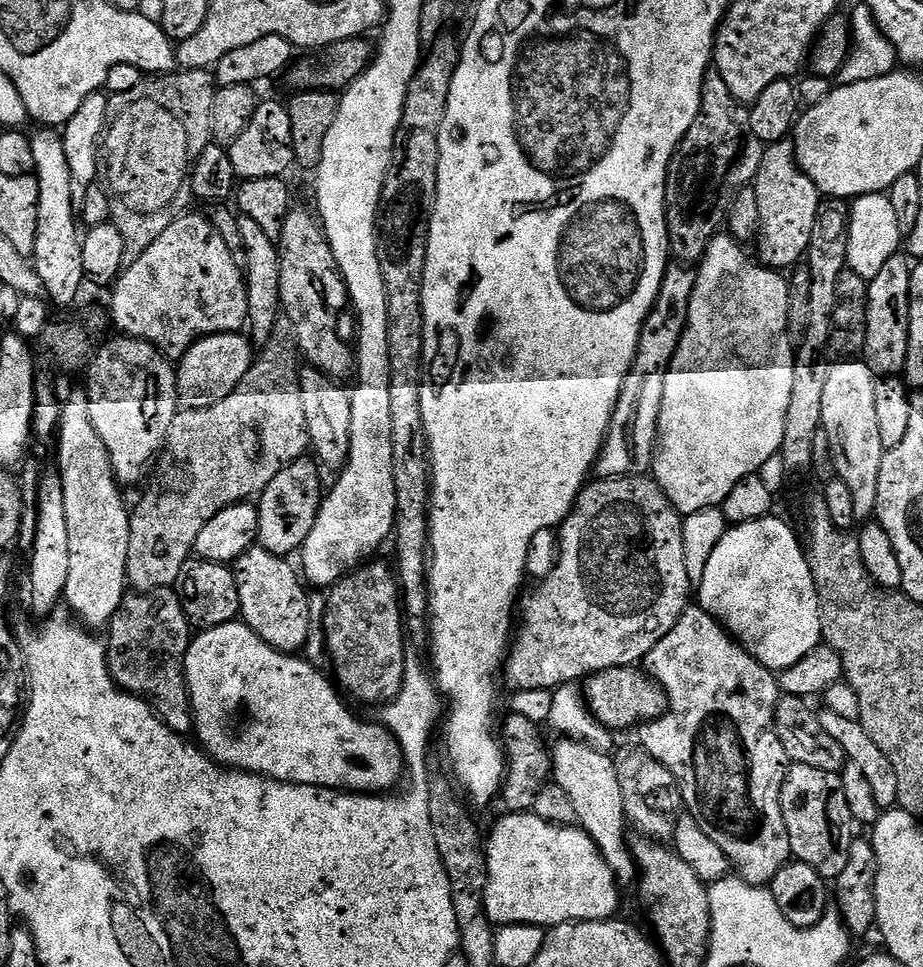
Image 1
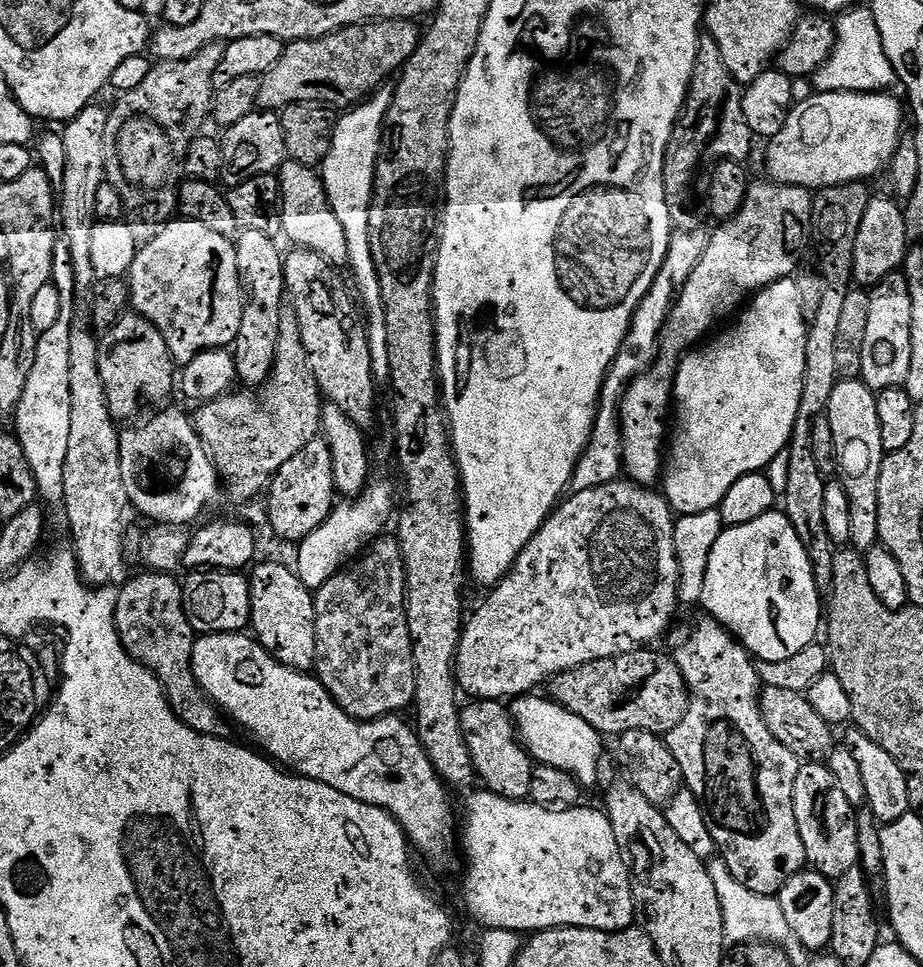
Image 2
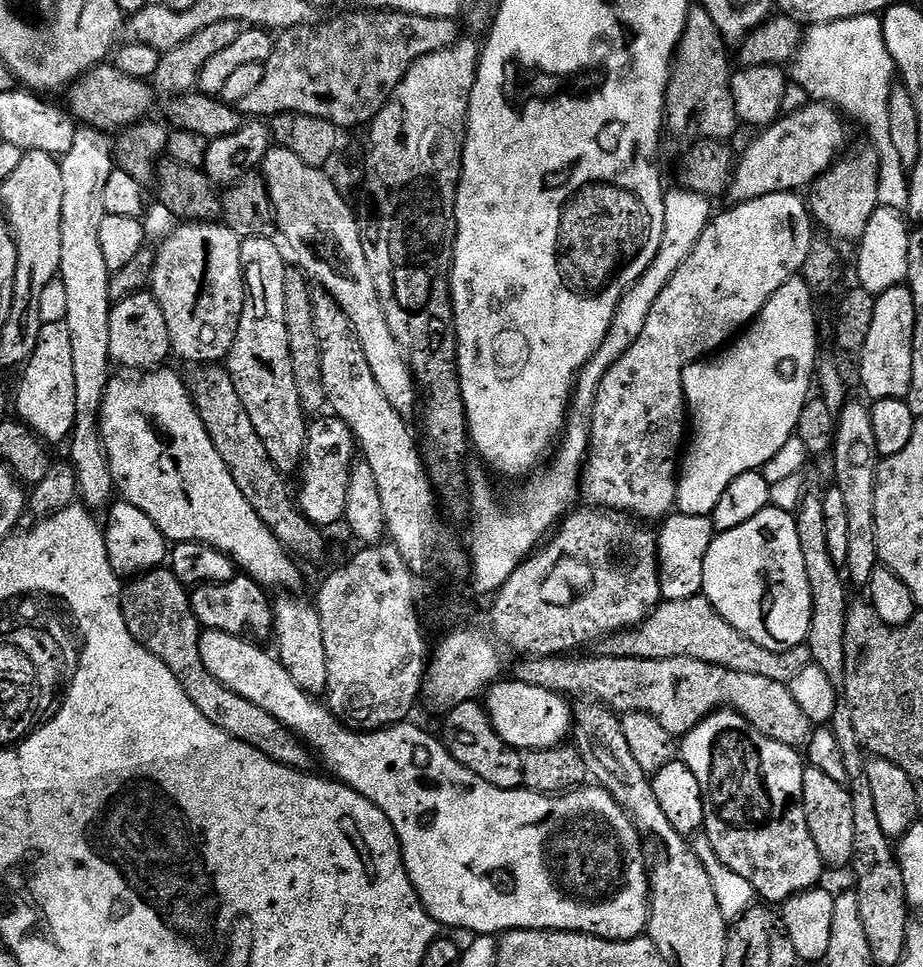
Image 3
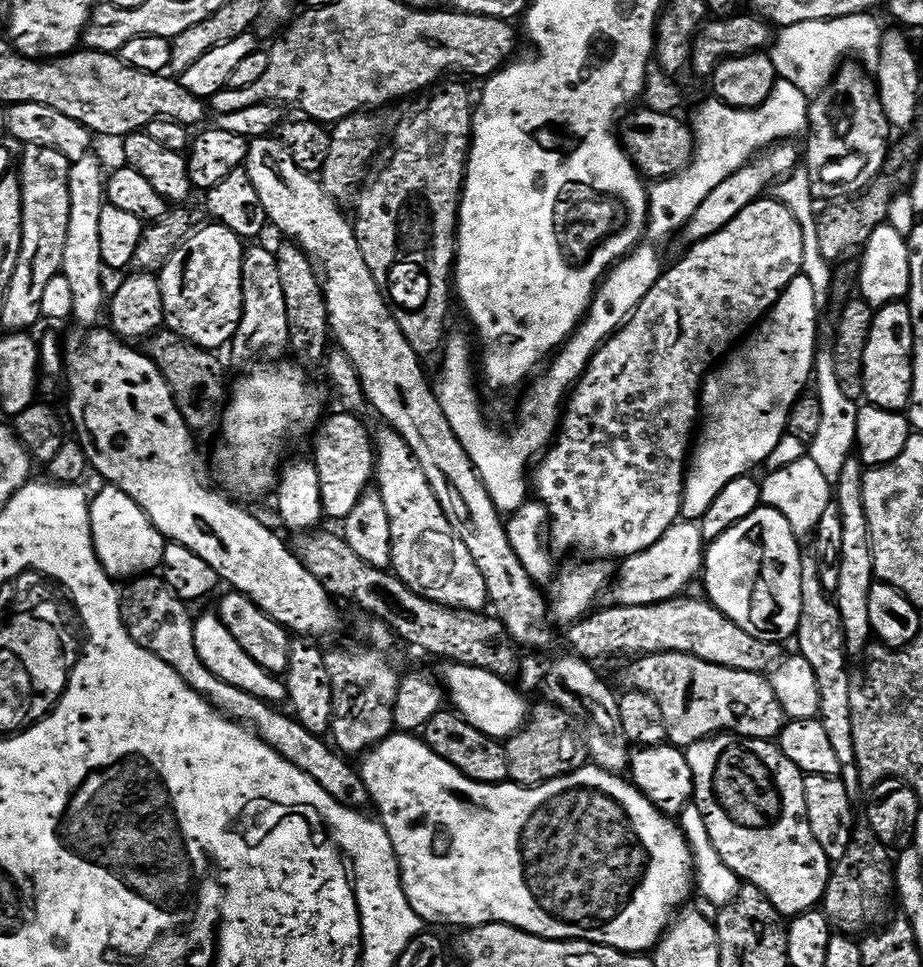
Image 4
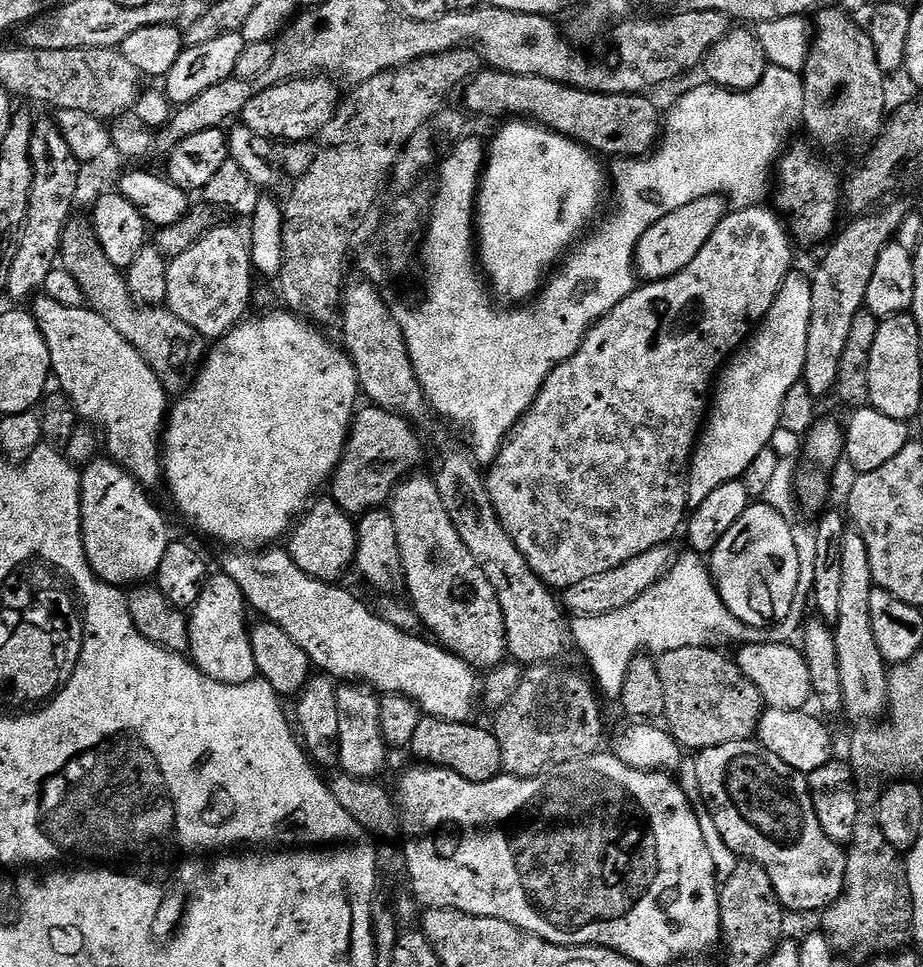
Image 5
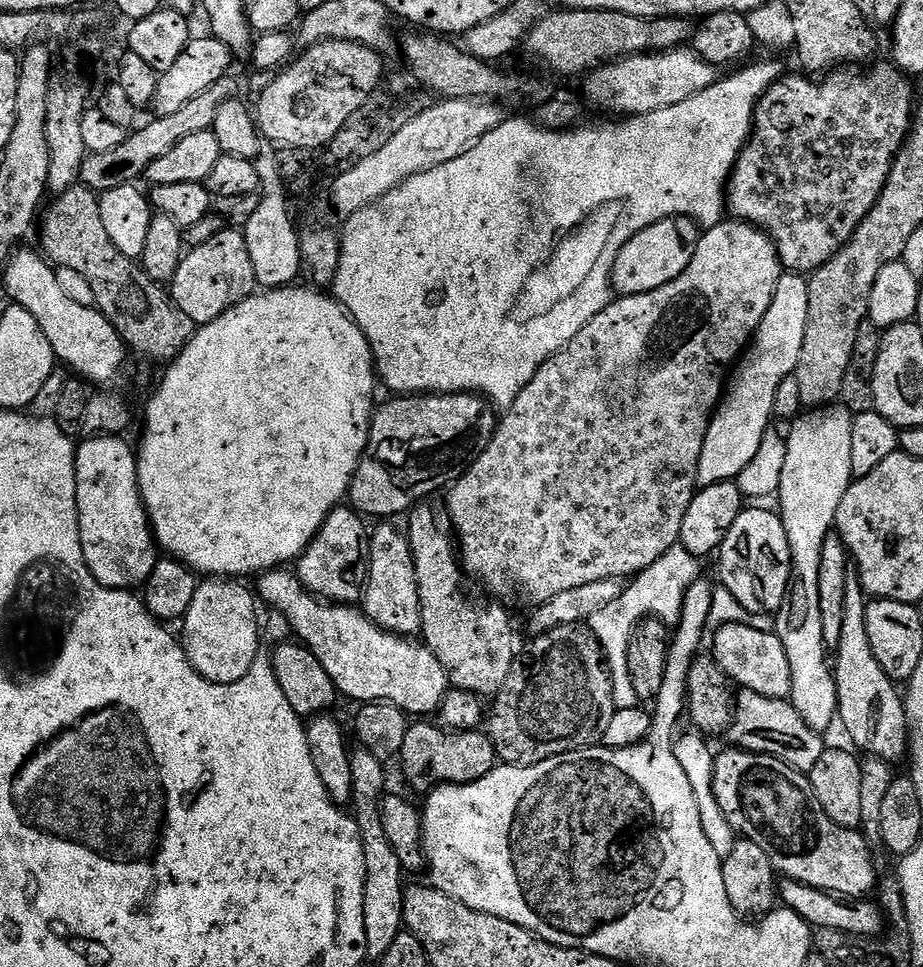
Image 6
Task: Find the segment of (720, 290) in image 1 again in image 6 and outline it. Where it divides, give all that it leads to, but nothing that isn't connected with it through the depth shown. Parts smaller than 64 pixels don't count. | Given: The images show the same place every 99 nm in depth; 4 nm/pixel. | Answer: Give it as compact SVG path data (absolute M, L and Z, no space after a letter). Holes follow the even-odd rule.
M785 271L780 275L770 310L766 310L766 318L762 318L751 344L735 365L734 375L727 381L720 406L706 430L706 442L702 446L702 458L698 458L696 475L700 488L721 484L724 480L735 481L742 470L750 466L750 458L758 454L762 434L770 431L774 420L772 412L778 386L784 378L793 375L798 366L802 338L806 338L809 306L808 280L799 272Z

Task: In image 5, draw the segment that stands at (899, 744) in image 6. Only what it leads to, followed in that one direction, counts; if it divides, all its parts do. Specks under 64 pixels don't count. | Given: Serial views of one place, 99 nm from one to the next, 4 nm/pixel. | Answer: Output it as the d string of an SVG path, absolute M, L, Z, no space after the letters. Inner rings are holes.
M845 527L842 538L842 591L834 633L837 642L838 676L844 695L843 711L848 712L850 719L860 720L856 722L879 721L888 710L890 668L878 650L878 642L874 642L874 625L870 623L870 594L873 587L870 553L866 551L866 541L856 528Z

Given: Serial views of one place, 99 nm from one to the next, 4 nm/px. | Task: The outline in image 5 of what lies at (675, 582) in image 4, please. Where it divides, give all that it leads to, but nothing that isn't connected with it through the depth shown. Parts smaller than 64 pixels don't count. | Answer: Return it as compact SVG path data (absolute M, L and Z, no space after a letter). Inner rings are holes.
M661 546L654 550L646 550L646 554L638 554L638 558L614 570L606 570L606 574L594 574L594 578L585 578L583 582L563 589L563 607L573 617L604 615L610 614L611 611L621 610L622 606L634 602L640 594L645 594L646 590L663 578L674 561L674 553L672 554L670 549L671 547Z

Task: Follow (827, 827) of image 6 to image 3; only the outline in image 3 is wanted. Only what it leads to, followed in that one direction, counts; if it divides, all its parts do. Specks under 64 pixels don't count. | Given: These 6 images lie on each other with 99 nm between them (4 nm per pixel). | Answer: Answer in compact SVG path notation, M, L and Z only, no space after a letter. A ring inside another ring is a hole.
M717 710L682 737L678 756L698 778L704 791L702 832L710 846L714 846L714 854L718 854L734 874L746 878L761 901L769 900L780 906L791 896L817 887L821 883L820 875L826 872L826 865L804 818L779 820L776 817L776 804L788 804L802 796L805 769L791 768L788 764L760 764L760 752L752 739L753 733L746 730L742 716L731 710Z

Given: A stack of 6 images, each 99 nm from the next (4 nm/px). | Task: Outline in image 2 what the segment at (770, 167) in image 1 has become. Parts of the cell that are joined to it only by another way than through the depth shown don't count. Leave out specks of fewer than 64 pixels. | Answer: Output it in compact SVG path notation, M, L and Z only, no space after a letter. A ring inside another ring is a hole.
M753 183L739 214L723 221L720 229L709 235L706 254L698 258L698 266L694 266L694 272L686 278L672 304L660 335L656 360L624 389L619 415L620 442L624 449L622 468L627 479L637 484L652 486L661 479L666 463L666 437L670 432L670 409L674 404L674 381L686 353L713 331L716 320L731 317L761 288L789 279L805 259L804 251L810 248L813 193L789 184L767 183Z

